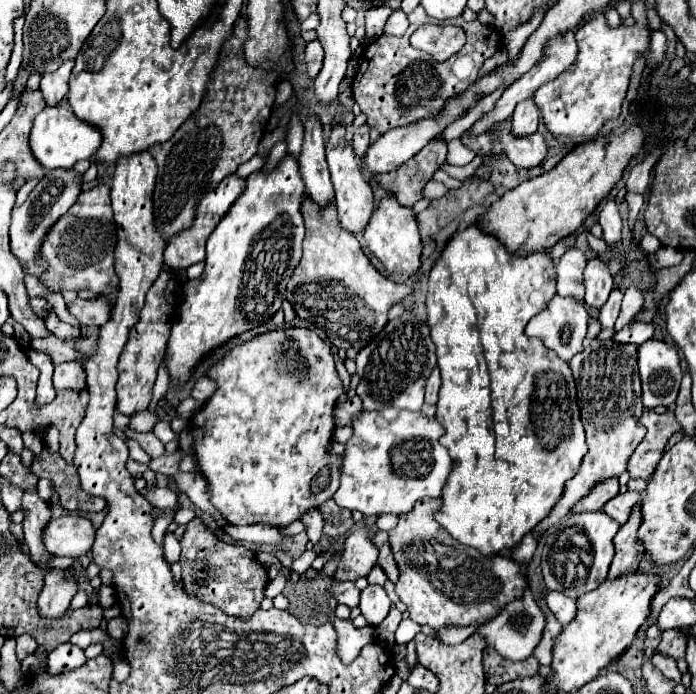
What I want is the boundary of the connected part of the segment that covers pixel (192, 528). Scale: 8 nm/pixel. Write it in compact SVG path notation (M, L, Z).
M198 517L186 525L182 545L182 587L188 595L200 595L206 603L222 609L234 617L250 617L258 611L264 599L266 569L258 563L256 555L244 545L230 545L220 541Z

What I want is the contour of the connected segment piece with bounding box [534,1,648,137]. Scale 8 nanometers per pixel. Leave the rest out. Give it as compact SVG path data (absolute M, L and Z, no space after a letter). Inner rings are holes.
M642 1L632 3L632 15L638 17L634 27L610 29L602 13L580 25L576 31L578 57L574 65L534 93L544 125L554 137L594 137L606 121L620 117L634 59L648 47L646 11Z

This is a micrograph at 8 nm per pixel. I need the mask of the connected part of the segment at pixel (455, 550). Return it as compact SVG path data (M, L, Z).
M420 499L410 513L400 515L400 523L390 531L390 545L400 571L412 569L410 573L400 573L396 593L408 605L410 619L420 625L434 629L444 625L480 625L506 603L522 599L528 579L522 565L514 559L506 555L484 557L474 547L452 539L436 523L434 513L438 507L440 499Z

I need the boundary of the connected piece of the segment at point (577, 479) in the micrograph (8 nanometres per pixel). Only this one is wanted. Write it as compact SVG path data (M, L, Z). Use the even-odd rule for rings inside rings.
M586 339L584 351L572 357L570 369L574 373L578 403L580 403L580 419L586 431L588 453L580 463L578 473L566 483L564 495L556 501L552 511L540 525L534 527L532 535L538 539L544 531L548 531L554 523L564 519L570 509L600 483L600 479L620 477L626 471L626 461L634 453L636 445L644 439L646 431L640 423L642 415L642 393L640 393L640 377L636 367L636 345L616 345L614 341L596 341Z

